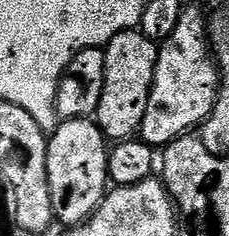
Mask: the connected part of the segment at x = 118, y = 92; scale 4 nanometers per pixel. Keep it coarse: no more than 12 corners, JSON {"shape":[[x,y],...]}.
{"shape":[[140,30],[105,50],[95,123],[110,141],[138,135],[158,45]]}

